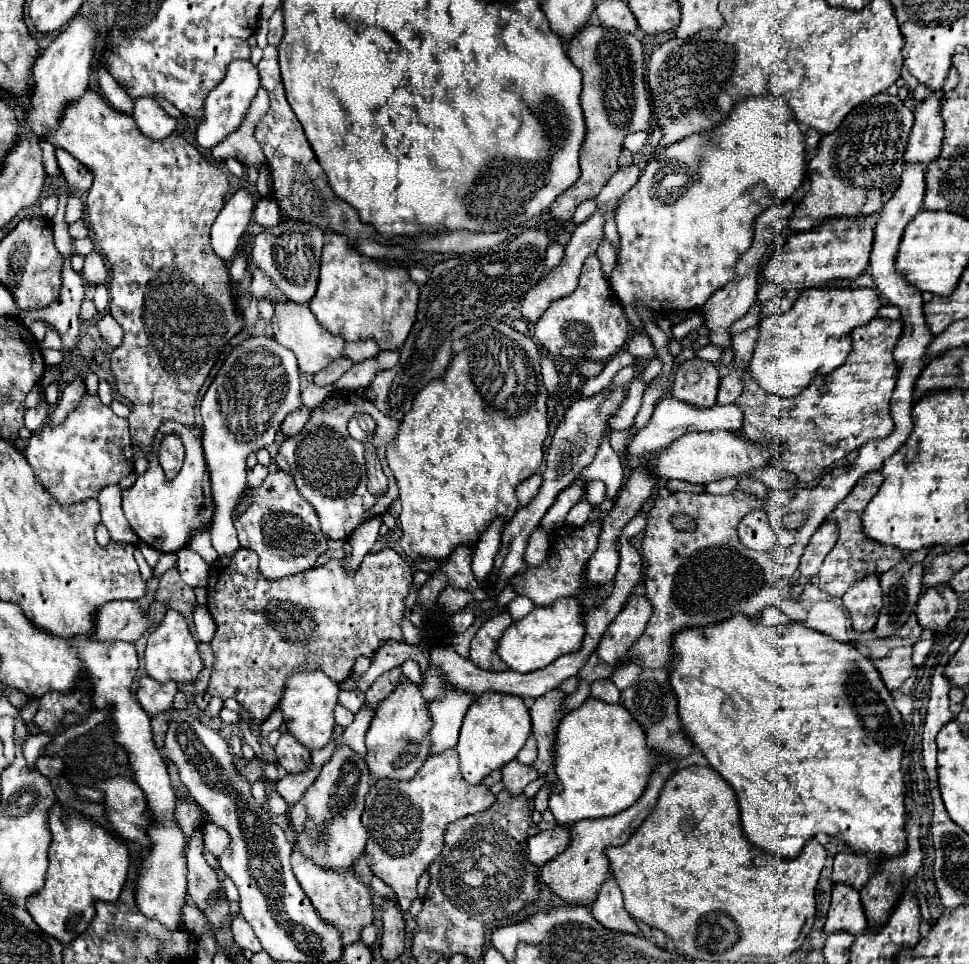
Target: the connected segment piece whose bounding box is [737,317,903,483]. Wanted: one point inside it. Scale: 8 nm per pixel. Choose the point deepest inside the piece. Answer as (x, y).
(838, 413)

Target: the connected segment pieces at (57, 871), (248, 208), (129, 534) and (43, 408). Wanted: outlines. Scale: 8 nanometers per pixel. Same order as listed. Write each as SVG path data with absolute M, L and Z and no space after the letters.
M59 803L51 809L49 815L49 827L53 833L53 841L49 845L49 869L41 891L29 897L27 911L47 935L53 935L57 941L67 945L89 927L95 917L97 901L117 901L127 881L131 859L127 845L115 839L103 827L93 825L81 815L63 819L63 809Z
M239 189L221 209L211 227L211 245L221 259L231 261L237 253L239 239L253 217L255 199L247 189Z
M109 485L99 493L99 503L101 503L101 521L109 529L113 541L125 541L125 543L135 543L137 535L129 527L123 509L121 509L121 487L119 485Z
M41 389L39 393L41 393L41 403L35 409L27 409L27 413L25 413L25 427L29 431L37 431L45 423L47 415L49 415L49 405L45 401L45 391Z

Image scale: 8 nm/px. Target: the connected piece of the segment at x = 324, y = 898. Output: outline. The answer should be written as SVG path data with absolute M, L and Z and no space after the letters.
M297 843L291 853L291 865L293 865L293 873L295 873L297 881L301 883L307 897L313 901L313 907L317 909L317 913L321 913L321 917L325 917L325 921L329 921L331 925L337 925L337 929L341 929L341 937L343 937L345 945L359 941L361 929L365 925L373 923L373 911L375 911L371 891L361 881L361 877L353 869L333 871L333 869L323 869L319 865L315 865L309 857L305 857L301 853Z

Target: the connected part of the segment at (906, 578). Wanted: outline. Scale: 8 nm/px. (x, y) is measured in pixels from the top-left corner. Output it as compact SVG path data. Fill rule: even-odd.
M901 561L897 569L879 577L883 591L883 607L873 629L875 637L891 637L899 627L905 625L921 595L921 563L909 565Z

